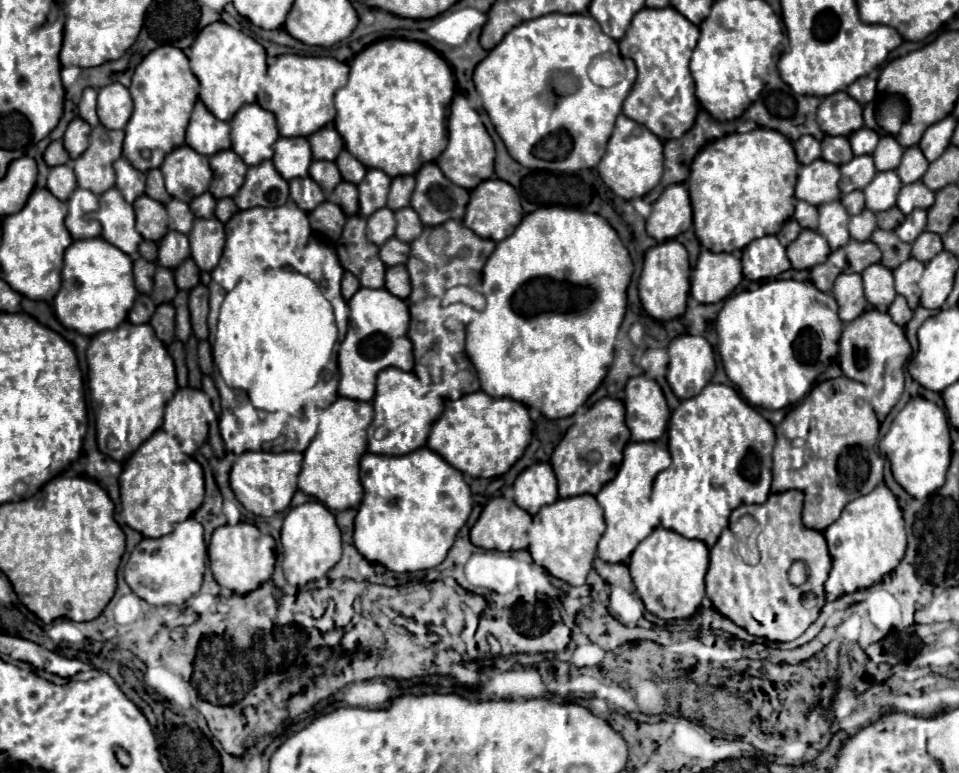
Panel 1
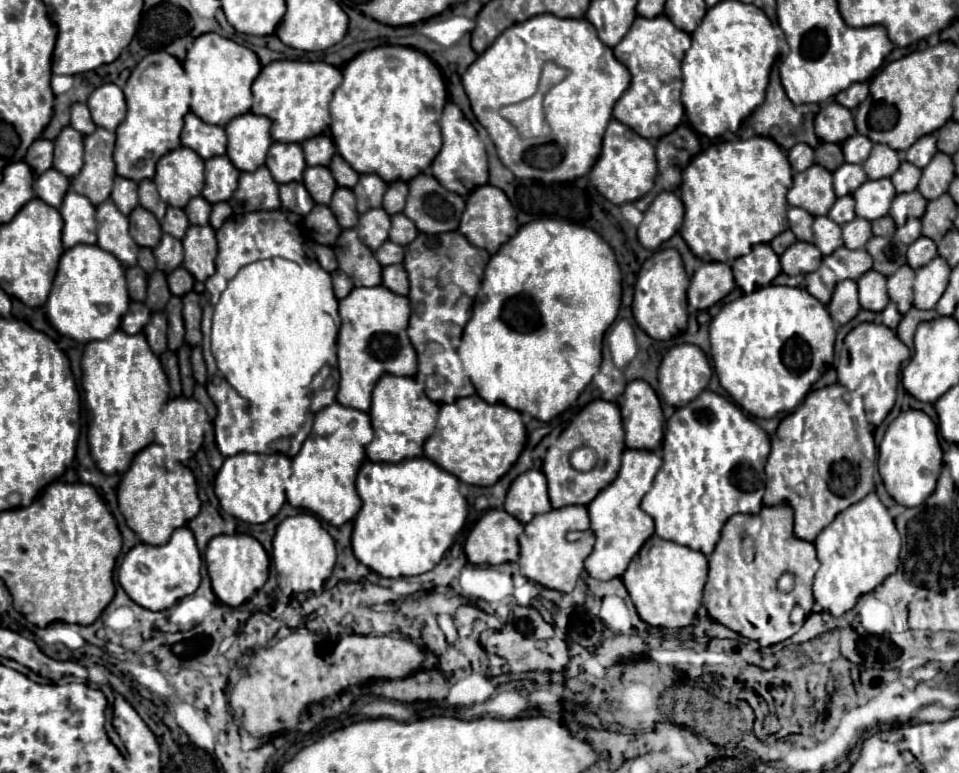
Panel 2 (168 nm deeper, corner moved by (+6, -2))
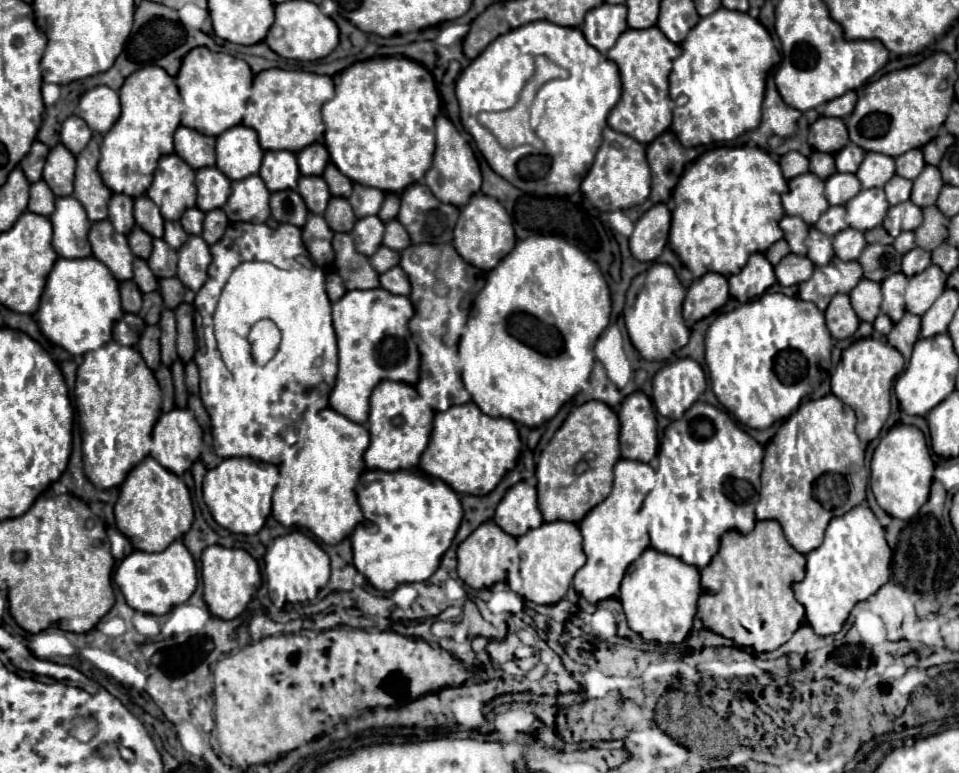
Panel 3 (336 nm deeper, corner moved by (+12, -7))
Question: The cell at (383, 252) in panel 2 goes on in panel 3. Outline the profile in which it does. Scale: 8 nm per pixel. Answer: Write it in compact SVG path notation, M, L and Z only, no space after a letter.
M382 245L376 251L376 255L370 257L370 263L372 263L372 267L378 273L384 273L384 271L388 271L388 269L392 269L392 267L396 267L400 263L400 253L398 251L392 251L392 249L388 249L388 247Z

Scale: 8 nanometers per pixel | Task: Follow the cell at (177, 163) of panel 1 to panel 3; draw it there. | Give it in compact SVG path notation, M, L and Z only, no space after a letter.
M174 153L164 155L154 171L154 181L146 195L160 207L164 219L178 221L180 215L196 203L194 169Z

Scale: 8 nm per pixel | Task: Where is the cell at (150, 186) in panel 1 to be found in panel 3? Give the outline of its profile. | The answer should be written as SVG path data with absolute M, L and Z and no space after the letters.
M146 195L134 199L134 219L136 225L144 227L144 231L148 231L152 237L164 235L164 219L160 215L160 209Z

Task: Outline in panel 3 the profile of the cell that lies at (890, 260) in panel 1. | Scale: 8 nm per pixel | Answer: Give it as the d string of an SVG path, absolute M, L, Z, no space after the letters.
M872 243L866 245L858 257L858 263L864 267L864 277L872 281L884 281L888 275L900 271L902 255L892 245Z

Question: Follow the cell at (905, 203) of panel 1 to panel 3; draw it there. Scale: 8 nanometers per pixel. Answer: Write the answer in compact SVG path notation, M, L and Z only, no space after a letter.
M904 201L888 209L888 215L882 225L892 237L896 237L902 231L914 231L920 223L922 223L922 209L916 207L912 201Z

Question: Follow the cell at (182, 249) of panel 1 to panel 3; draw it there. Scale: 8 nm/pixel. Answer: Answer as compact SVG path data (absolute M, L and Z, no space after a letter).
M154 239L154 251L148 259L152 273L158 279L174 277L176 275L176 263L178 263L178 251L168 247L168 243L164 243L164 239Z

